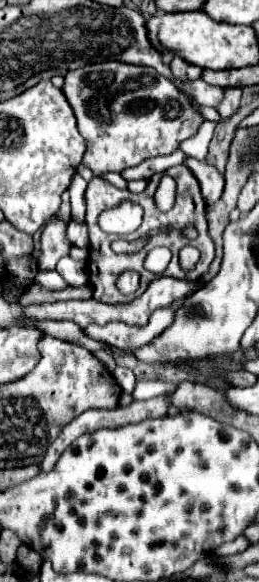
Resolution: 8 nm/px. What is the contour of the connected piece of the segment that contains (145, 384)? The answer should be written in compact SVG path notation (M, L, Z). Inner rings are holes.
M137 381L135 389L131 393L133 399L151 399L163 393L173 393L177 387L173 383L165 383L165 381Z

